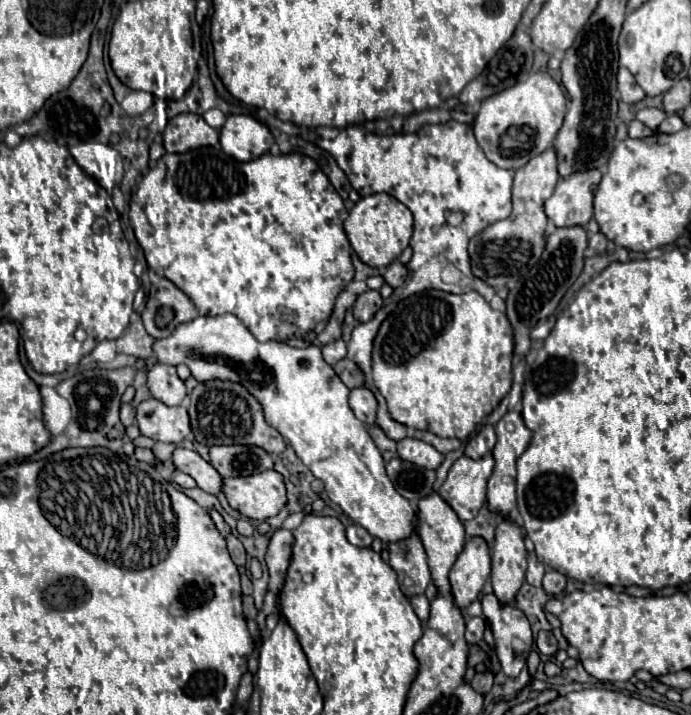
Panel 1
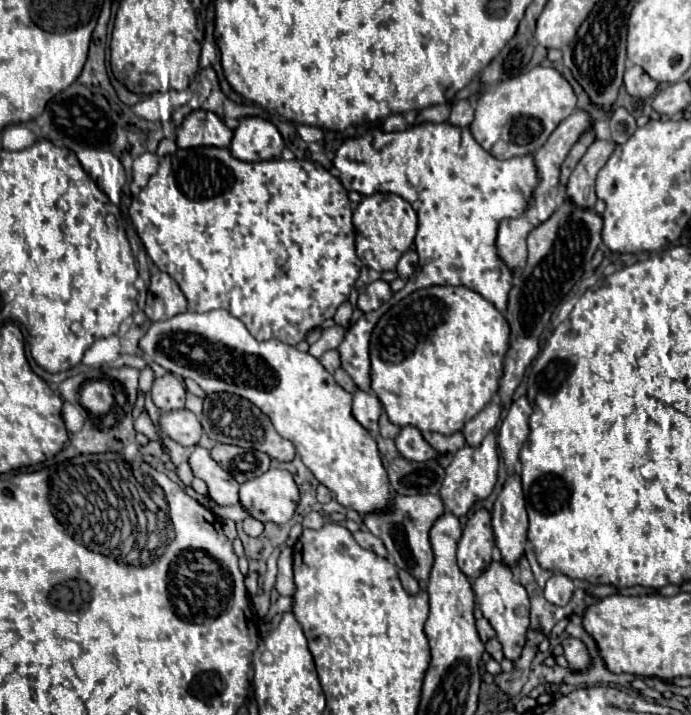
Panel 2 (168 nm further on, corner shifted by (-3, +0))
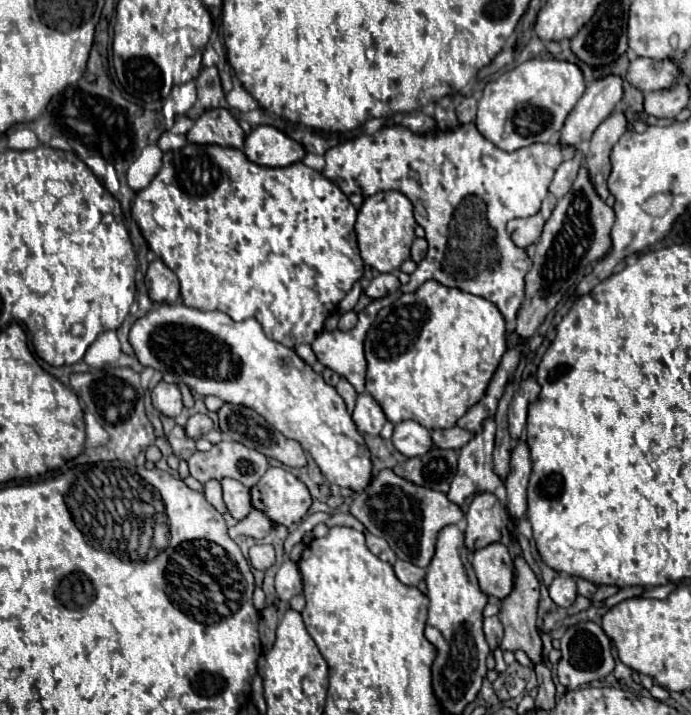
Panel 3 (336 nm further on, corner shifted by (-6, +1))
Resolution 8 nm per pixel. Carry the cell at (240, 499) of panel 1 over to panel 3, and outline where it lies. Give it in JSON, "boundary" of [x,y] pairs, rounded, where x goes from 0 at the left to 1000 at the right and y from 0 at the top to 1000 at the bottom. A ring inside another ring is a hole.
{"boundary":[[[389,653],[375,676],[363,681],[363,703],[401,734],[427,734],[444,717],[450,692],[421,659]]]}

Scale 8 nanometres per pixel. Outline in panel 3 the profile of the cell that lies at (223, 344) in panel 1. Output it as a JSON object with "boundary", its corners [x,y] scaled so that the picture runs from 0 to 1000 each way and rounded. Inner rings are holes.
{"boundary":[[[262,421],[253,427],[236,424],[230,427],[230,432],[219,432],[207,446],[192,455],[187,466],[187,480],[192,483],[204,510],[221,513],[233,522],[245,516],[271,541],[282,544],[291,552],[311,552],[329,564],[369,572],[401,603],[407,603],[418,614],[427,614],[438,625],[438,631],[453,639],[476,676],[502,681],[514,690],[522,690],[537,676],[537,631],[525,608],[517,603],[517,594],[511,592],[496,555],[488,550],[485,541],[473,538],[467,527],[456,522],[453,513],[444,510],[424,488],[389,474],[369,446],[355,446],[343,452],[320,435],[288,435],[279,429],[268,429]]]}

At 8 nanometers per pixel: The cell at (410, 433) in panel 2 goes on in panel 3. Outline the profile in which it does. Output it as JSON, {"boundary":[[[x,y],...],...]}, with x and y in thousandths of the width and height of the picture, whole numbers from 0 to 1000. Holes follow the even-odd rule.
{"boundary":[[[580,589],[572,594],[569,622],[586,639],[609,639],[624,628],[627,617],[621,603],[603,589]]]}

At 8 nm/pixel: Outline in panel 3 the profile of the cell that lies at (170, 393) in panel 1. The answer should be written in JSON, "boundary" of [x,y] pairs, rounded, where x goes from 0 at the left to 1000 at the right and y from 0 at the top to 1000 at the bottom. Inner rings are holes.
{"boundary":[[[230,533],[227,541],[219,547],[219,558],[221,558],[221,569],[242,583],[256,583],[265,575],[262,544],[253,536]]]}

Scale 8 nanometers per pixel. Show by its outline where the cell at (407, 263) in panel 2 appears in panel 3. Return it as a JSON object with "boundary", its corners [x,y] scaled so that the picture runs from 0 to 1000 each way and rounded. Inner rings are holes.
{"boundary":[[[601,334],[598,345],[595,345],[595,362],[601,368],[606,368],[615,359],[615,354],[618,354],[618,337],[615,334]]]}

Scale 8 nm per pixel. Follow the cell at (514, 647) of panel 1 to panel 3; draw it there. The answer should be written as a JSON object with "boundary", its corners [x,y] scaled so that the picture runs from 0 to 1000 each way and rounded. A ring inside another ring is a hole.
{"boundary":[[[713,759],[687,771],[682,787],[690,801],[693,821],[705,835],[719,835],[725,841],[737,832],[737,821],[742,821],[742,782],[731,762]]]}

